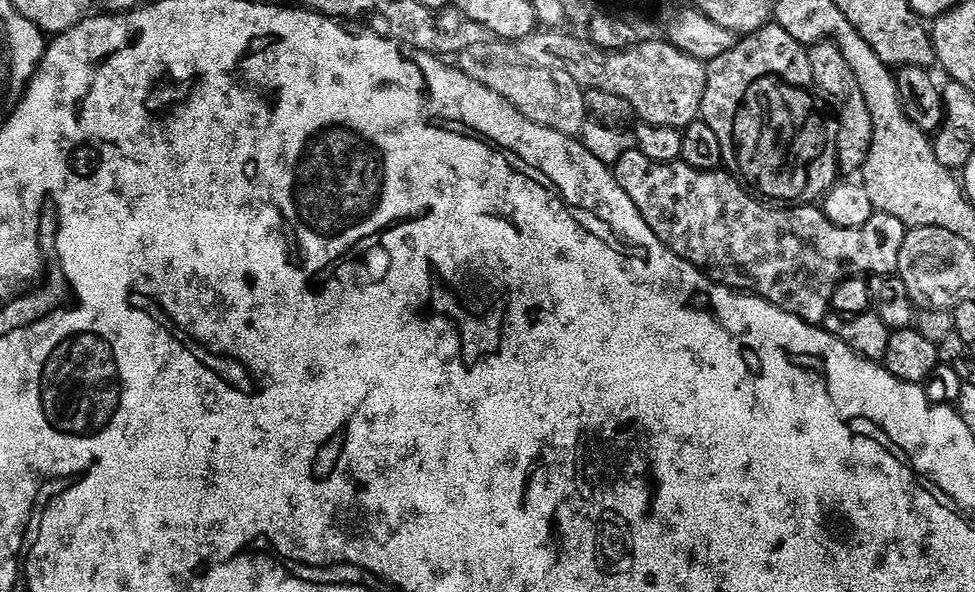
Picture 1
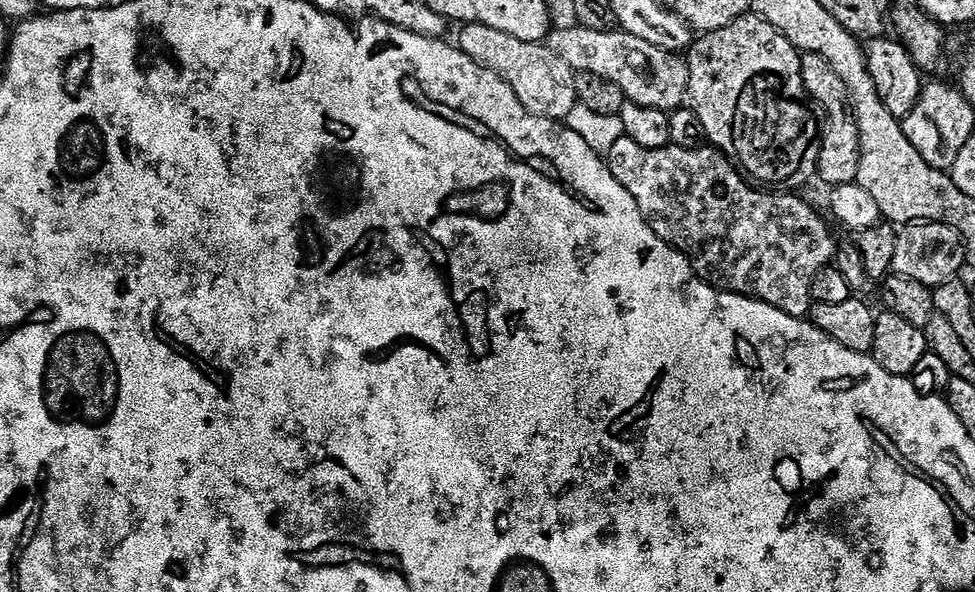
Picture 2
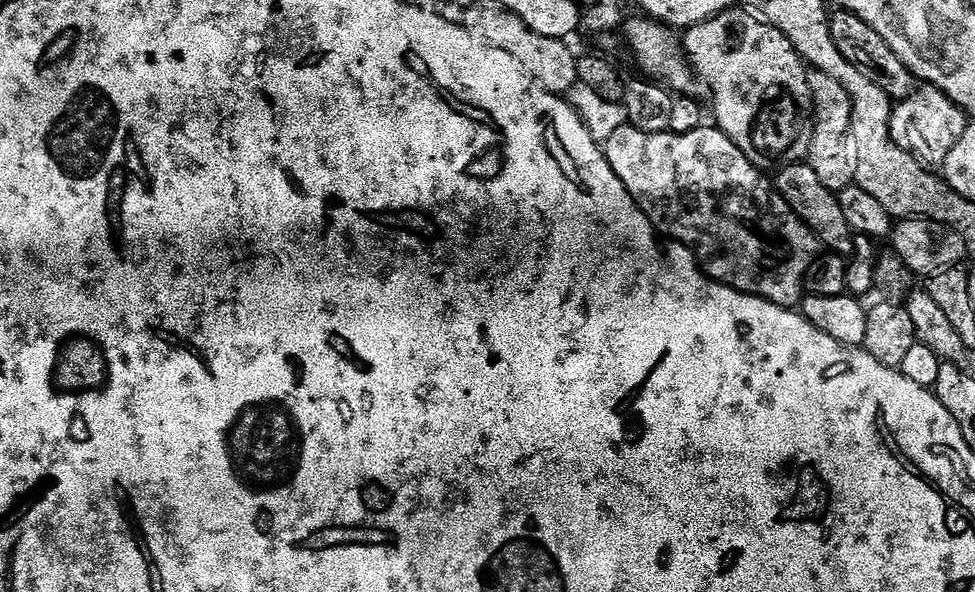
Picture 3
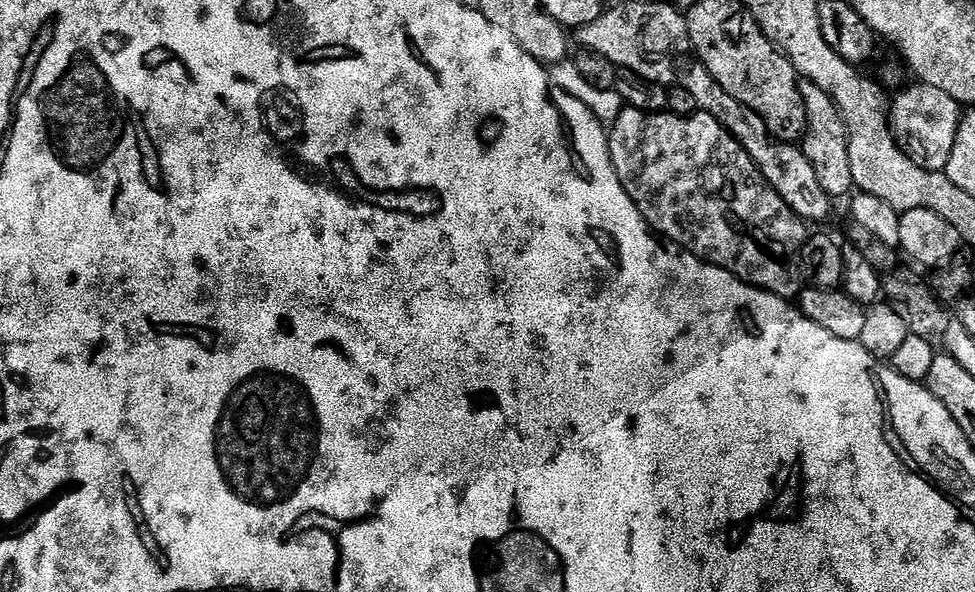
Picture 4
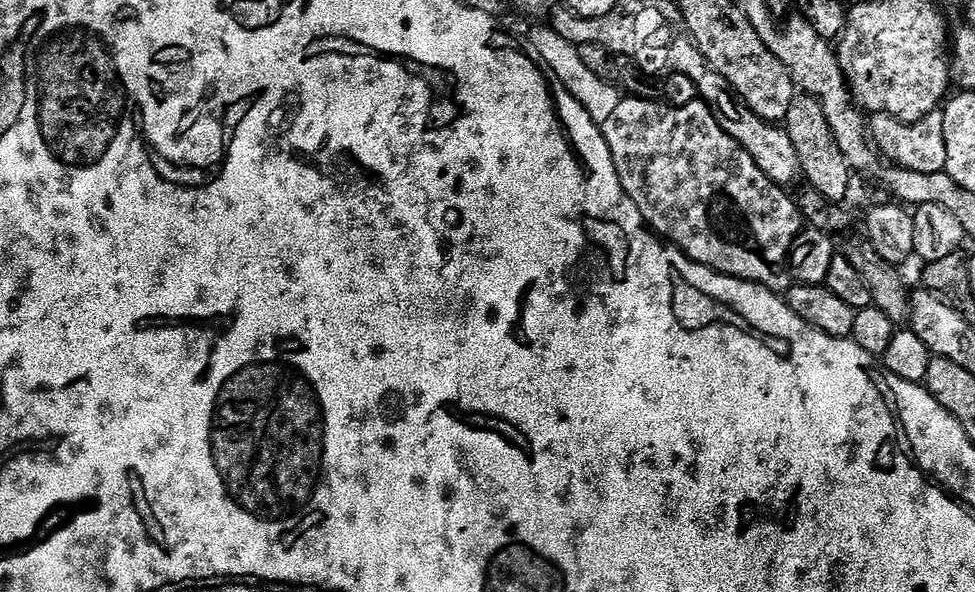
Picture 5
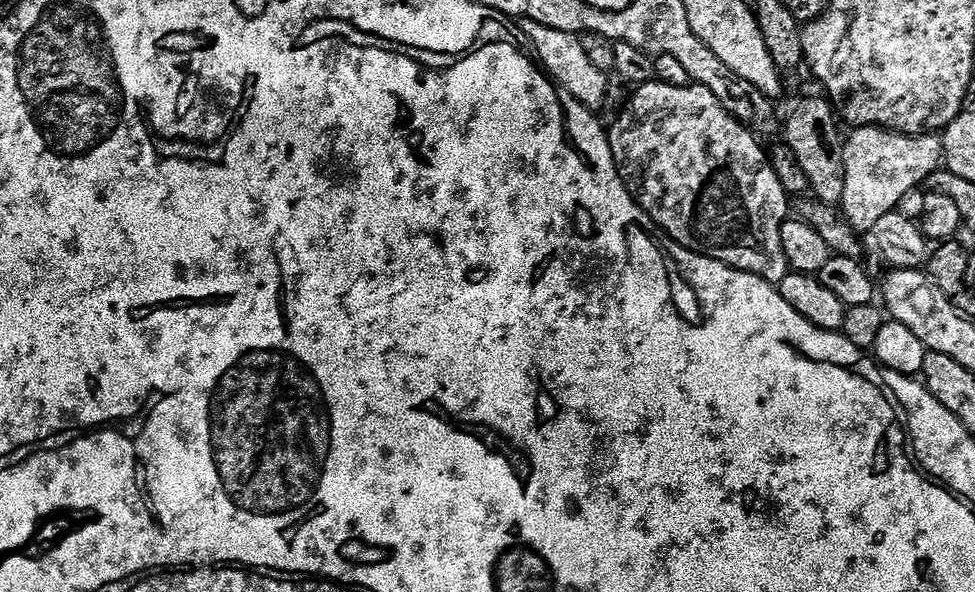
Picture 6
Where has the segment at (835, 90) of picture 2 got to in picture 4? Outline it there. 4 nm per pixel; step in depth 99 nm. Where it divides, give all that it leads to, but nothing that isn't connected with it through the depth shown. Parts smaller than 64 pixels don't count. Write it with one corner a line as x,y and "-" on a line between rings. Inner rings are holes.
800,80
800,98
804,101
802,147
810,166
814,166
818,186
822,186
822,190
826,190
826,194
833,198
847,197
854,188
854,174
850,174
848,131
840,116
840,109
832,101
830,94
822,90
822,86
814,86
814,82
809,80

